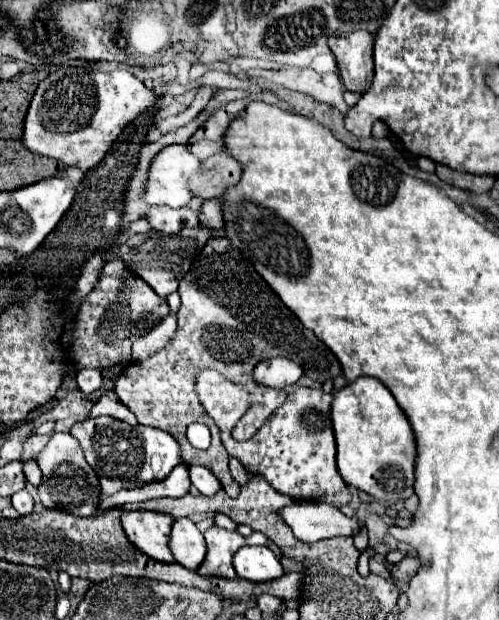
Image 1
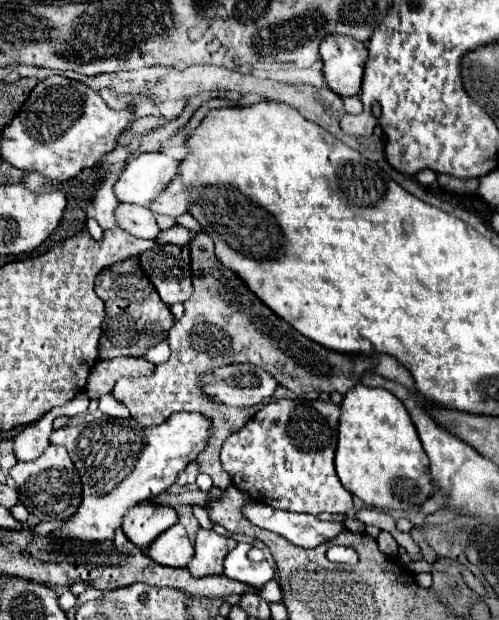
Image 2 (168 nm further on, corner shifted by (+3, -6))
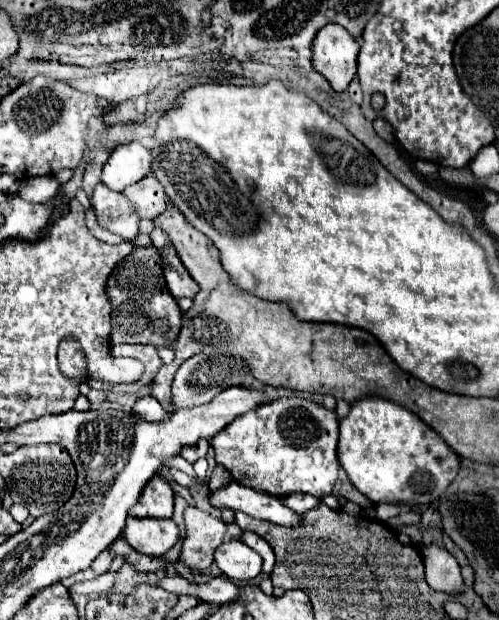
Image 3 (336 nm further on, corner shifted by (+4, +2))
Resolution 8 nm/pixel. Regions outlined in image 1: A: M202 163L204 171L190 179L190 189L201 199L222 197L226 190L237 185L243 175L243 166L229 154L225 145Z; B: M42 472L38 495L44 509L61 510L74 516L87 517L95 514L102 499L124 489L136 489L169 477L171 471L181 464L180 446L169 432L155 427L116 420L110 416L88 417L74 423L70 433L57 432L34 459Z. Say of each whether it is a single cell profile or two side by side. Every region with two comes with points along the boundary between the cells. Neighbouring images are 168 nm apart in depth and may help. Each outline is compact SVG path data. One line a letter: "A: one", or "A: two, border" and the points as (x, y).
A: one
B: two, border (70, 432), (80, 443), (85, 460), (98, 478), (100, 486), (99, 497), (101, 499)

